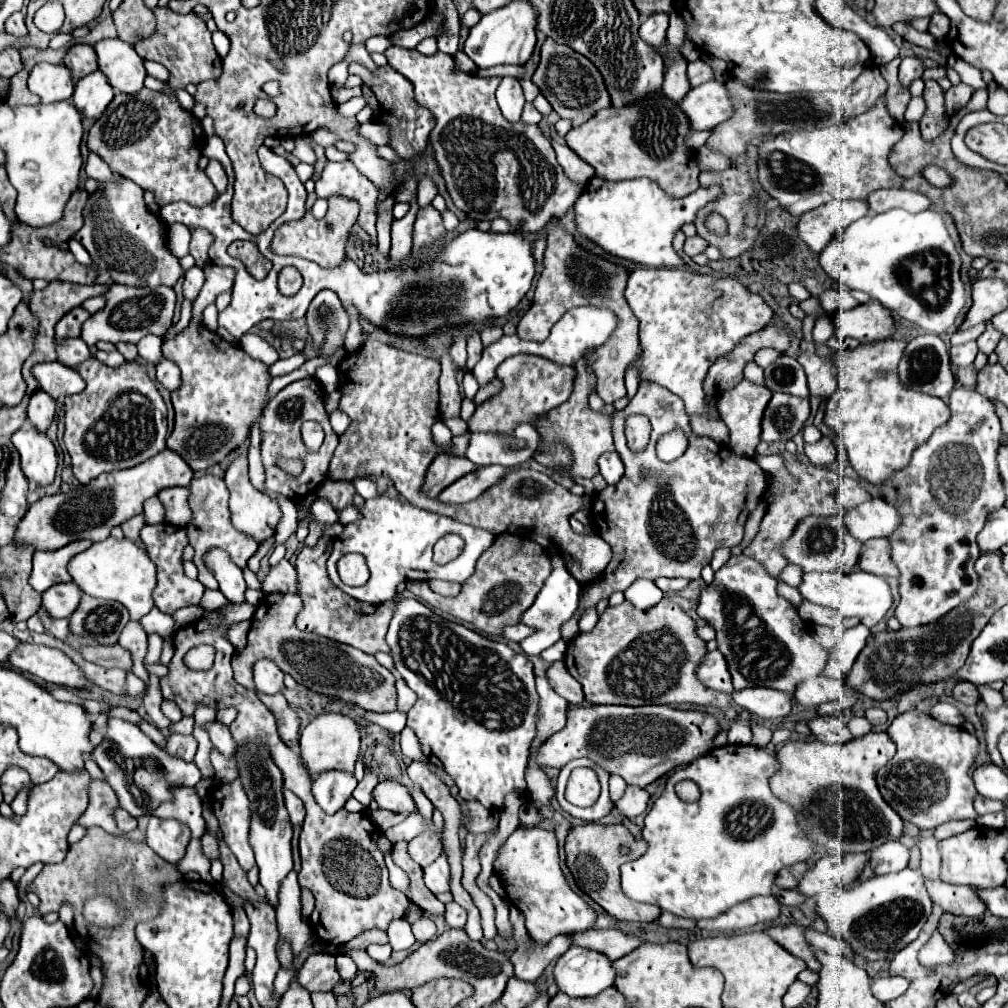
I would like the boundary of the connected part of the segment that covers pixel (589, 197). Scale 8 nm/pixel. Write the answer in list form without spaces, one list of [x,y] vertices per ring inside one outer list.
[[[593,178],[573,206],[575,228],[581,236],[595,242],[611,256],[649,268],[681,268],[685,262],[673,250],[673,234],[683,224],[693,222],[697,210],[719,196],[719,186],[711,186],[709,190],[695,190],[685,198],[669,198],[655,182],[647,178],[623,182]]]

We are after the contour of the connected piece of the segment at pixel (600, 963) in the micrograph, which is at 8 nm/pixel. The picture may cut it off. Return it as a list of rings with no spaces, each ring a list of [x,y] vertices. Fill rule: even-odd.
[[[571,946],[559,956],[553,968],[559,992],[567,996],[597,996],[615,982],[615,968],[611,960],[595,950]]]

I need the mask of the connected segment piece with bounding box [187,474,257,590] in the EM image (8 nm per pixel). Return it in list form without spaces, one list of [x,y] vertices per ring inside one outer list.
[[[203,474],[199,478],[193,478],[191,484],[189,484],[189,508],[193,508],[193,518],[191,522],[187,524],[187,536],[189,536],[189,542],[191,546],[195,548],[195,556],[193,556],[193,564],[197,566],[199,570],[199,582],[205,584],[205,588],[209,590],[217,590],[217,580],[215,576],[211,574],[211,570],[207,570],[205,562],[201,560],[205,550],[209,550],[211,546],[225,546],[221,544],[221,540],[239,540],[239,556],[241,560],[249,560],[255,552],[257,552],[257,542],[253,538],[247,538],[243,534],[239,534],[229,522],[229,508],[227,508],[227,500],[229,500],[229,490],[223,482],[223,478],[217,478],[217,476],[211,476],[211,474]]]

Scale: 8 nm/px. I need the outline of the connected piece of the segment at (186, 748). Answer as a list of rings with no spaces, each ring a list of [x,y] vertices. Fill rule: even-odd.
[[[171,734],[169,740],[167,740],[165,750],[167,750],[171,756],[177,756],[177,758],[187,760],[187,762],[193,762],[193,756],[195,756],[195,752],[197,752],[197,744],[195,744],[195,738],[193,738],[193,736]]]

